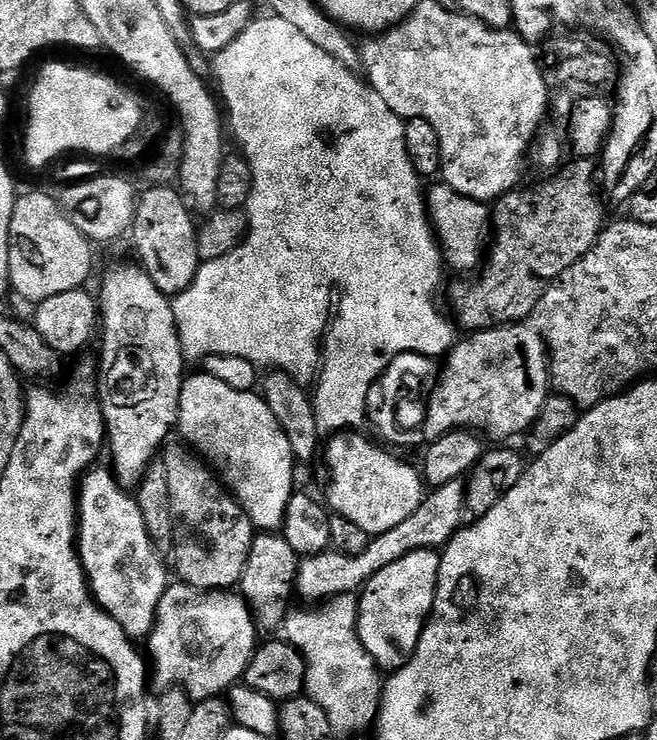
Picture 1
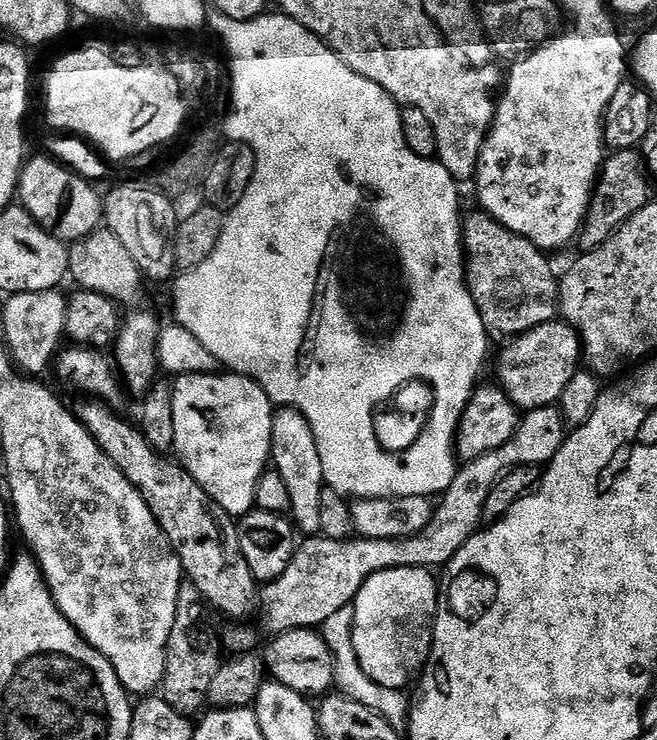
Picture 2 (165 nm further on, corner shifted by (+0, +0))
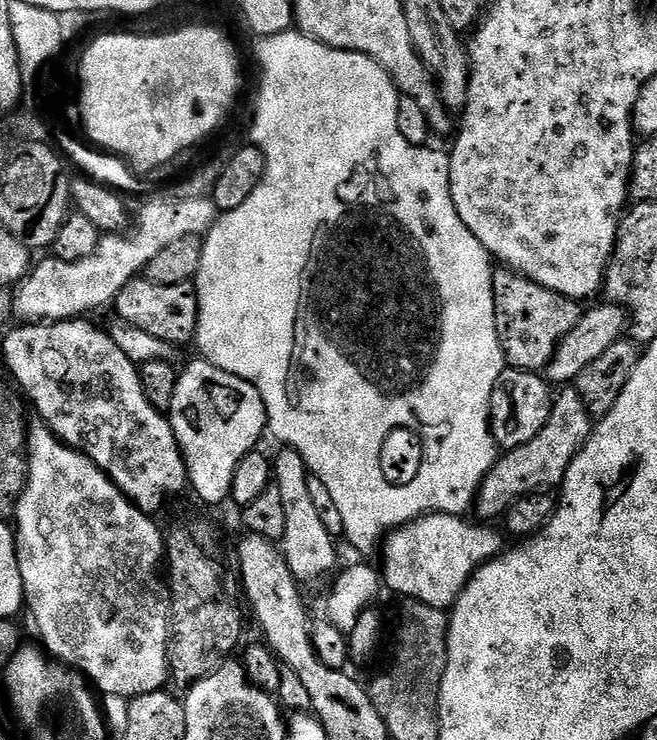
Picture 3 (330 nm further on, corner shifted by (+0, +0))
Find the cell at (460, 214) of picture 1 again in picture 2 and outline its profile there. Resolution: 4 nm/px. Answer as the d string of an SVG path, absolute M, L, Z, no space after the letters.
M475 211L462 220L464 277L489 337L511 342L538 326L553 323L560 310L560 281L548 261L551 259L534 242L506 230L490 213Z

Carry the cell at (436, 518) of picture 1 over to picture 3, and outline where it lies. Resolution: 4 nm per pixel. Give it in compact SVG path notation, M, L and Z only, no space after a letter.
M565 387L561 392L564 393L561 396L559 393L553 399L552 413L538 438L530 438L526 446L507 449L480 483L474 512L481 516L481 521L499 521L509 506L522 498L522 494L556 490L564 483L566 470L570 470L570 462L574 462L574 458L592 435L594 421L586 410L586 402L582 402L582 394L578 394L575 387Z

